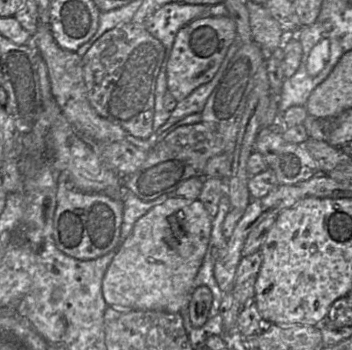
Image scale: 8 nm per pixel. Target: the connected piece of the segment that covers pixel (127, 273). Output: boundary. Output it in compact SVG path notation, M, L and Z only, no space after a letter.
M169 198L151 208L136 221L104 273L106 303L124 309L179 312L204 260L213 219L198 199Z

